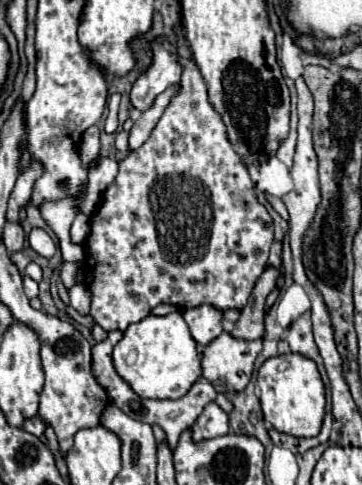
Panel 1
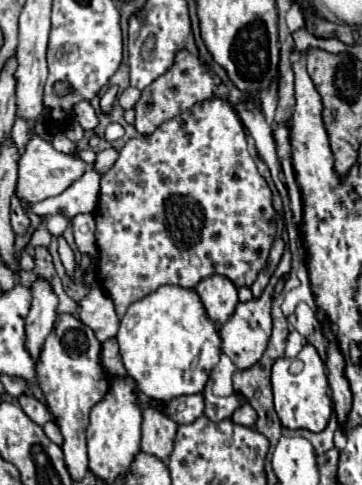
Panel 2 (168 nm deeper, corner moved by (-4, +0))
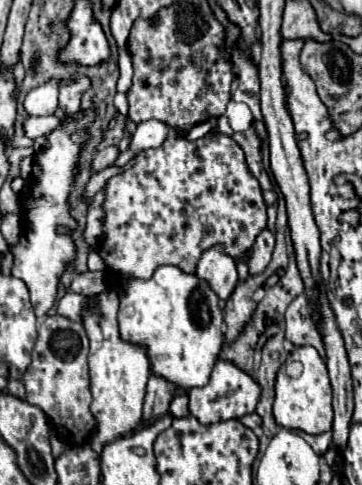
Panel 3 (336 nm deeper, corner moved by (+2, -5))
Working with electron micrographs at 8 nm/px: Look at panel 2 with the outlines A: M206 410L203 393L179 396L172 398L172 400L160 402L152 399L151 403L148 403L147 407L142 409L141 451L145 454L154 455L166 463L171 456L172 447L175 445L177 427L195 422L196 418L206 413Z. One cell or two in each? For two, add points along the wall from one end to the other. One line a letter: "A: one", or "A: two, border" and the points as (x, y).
A: two, border (159, 402), (158, 406), (161, 411), (178, 425)

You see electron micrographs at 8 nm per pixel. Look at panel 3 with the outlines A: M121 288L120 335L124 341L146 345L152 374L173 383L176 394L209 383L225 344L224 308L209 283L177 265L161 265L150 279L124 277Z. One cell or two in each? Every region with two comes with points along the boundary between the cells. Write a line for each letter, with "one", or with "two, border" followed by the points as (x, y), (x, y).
A: one

